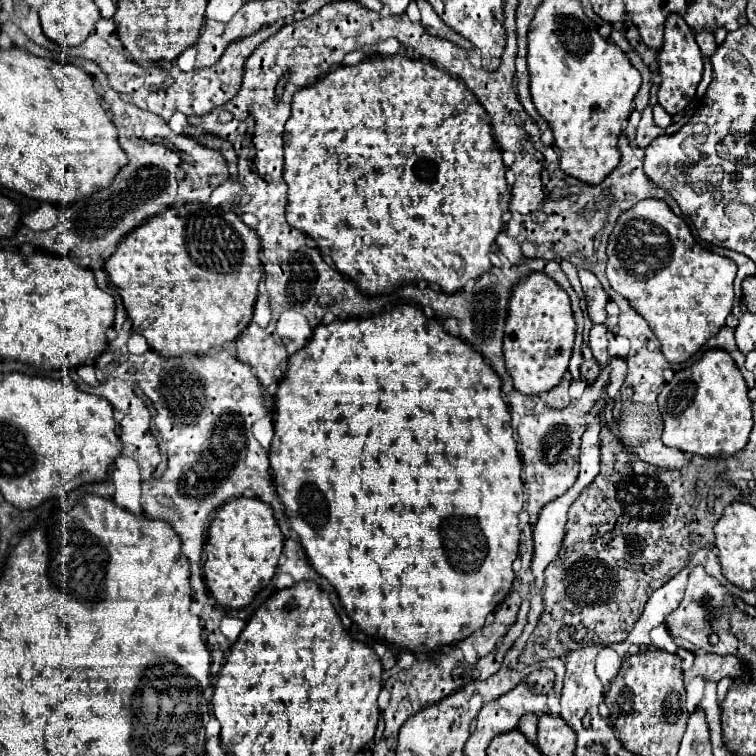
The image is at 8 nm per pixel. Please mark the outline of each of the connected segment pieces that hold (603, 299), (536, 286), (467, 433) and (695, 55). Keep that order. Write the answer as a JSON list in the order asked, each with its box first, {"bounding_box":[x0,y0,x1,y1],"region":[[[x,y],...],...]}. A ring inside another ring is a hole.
[{"bounding_box":[578,269,608,323],"region":[[[580,269],[578,275],[582,281],[582,289],[586,295],[586,309],[588,309],[592,323],[604,323],[606,321],[608,297],[606,297],[600,281],[596,279],[596,275],[592,271],[586,271],[586,269]]]},{"bounding_box":[504,273,574,395],"region":[[[532,273],[520,281],[512,289],[504,329],[504,361],[514,381],[514,389],[524,395],[542,395],[554,389],[568,371],[574,333],[574,313],[562,287],[544,273]]]},{"bounding_box":[270,305,524,653],"region":[[[400,305],[396,307],[394,311],[390,313],[382,313],[382,315],[374,315],[374,317],[366,317],[366,319],[346,319],[346,321],[332,321],[330,325],[318,325],[314,329],[314,335],[312,339],[308,341],[308,345],[304,349],[300,349],[296,355],[292,355],[288,359],[288,373],[284,377],[284,381],[280,381],[278,385],[278,391],[276,391],[276,403],[274,403],[274,439],[272,439],[272,449],[270,449],[270,467],[276,475],[274,479],[274,485],[276,485],[276,493],[280,495],[284,507],[286,507],[286,513],[290,515],[290,525],[292,529],[298,533],[300,537],[300,545],[304,547],[306,555],[308,555],[308,561],[310,565],[330,581],[330,585],[336,589],[344,609],[346,609],[346,615],[364,631],[368,633],[370,637],[374,639],[380,639],[384,641],[386,645],[394,645],[398,649],[406,649],[410,653],[420,653],[420,651],[426,651],[426,653],[434,653],[434,651],[440,651],[444,645],[452,645],[452,643],[458,643],[470,635],[474,635],[476,631],[480,631],[484,625],[486,625],[486,617],[490,613],[496,611],[496,607],[504,601],[504,597],[510,593],[512,589],[512,583],[514,583],[514,571],[512,571],[512,563],[518,559],[518,547],[520,547],[520,527],[518,527],[518,515],[522,511],[522,505],[524,505],[524,491],[522,491],[522,461],[518,457],[518,451],[516,451],[516,441],[514,441],[514,429],[510,427],[510,411],[508,411],[508,405],[502,401],[502,383],[500,383],[500,377],[492,371],[492,367],[482,359],[480,353],[474,353],[474,349],[464,343],[462,339],[458,337],[452,337],[448,335],[442,325],[432,319],[432,317],[426,317],[424,311],[416,305]]]},{"bounding_box":[658,15,704,115],"region":[[[670,15],[666,19],[666,33],[664,33],[664,47],[658,53],[658,63],[660,63],[660,89],[658,89],[658,103],[670,113],[676,115],[686,109],[690,99],[696,93],[696,87],[702,79],[704,71],[704,61],[700,55],[700,49],[696,45],[694,33],[690,27],[684,23],[680,15]]]}]

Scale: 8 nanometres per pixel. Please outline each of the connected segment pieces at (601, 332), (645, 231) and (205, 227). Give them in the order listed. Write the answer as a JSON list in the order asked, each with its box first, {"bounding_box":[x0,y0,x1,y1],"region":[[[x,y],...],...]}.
[{"bounding_box":[590,325,610,367],"region":[[[594,325],[590,329],[590,349],[592,349],[592,355],[594,359],[606,367],[610,365],[610,355],[608,355],[608,339],[606,339],[606,327],[604,325]]]},{"bounding_box":[606,199,736,363],"region":[[[646,199],[646,201],[640,201],[638,205],[634,205],[632,209],[624,211],[624,213],[618,217],[616,225],[614,225],[614,231],[612,231],[610,241],[608,241],[606,255],[608,255],[606,275],[608,275],[608,279],[610,279],[610,285],[612,285],[624,299],[628,299],[628,303],[648,321],[650,329],[654,331],[654,335],[656,335],[658,341],[660,341],[660,349],[662,349],[664,357],[666,357],[670,363],[686,363],[686,361],[690,361],[690,357],[694,357],[694,355],[704,347],[704,343],[706,343],[712,335],[718,335],[720,327],[724,327],[726,317],[728,317],[730,311],[732,311],[732,301],[734,301],[732,283],[734,283],[734,277],[736,277],[736,263],[730,261],[728,257],[720,257],[718,253],[712,253],[712,251],[700,247],[700,245],[696,243],[696,239],[692,237],[690,227],[686,225],[686,221],[684,221],[682,217],[674,215],[674,213],[670,211],[670,207],[668,207],[664,201],[660,201],[660,199]]]},{"bounding_box":[104,203,264,357],"region":[[[186,203],[154,215],[128,233],[108,257],[104,269],[132,319],[132,331],[142,335],[150,349],[158,351],[162,357],[180,357],[186,353],[208,353],[212,347],[222,347],[248,327],[254,313],[258,283],[264,273],[260,249],[262,245],[256,231],[244,225],[234,211]]]}]

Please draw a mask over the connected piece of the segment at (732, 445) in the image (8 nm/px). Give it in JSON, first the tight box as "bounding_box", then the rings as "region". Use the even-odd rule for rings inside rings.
{"bounding_box":[658,351,754,457],"region":[[[708,351],[692,367],[674,373],[674,379],[662,385],[658,407],[664,419],[664,445],[702,457],[738,453],[748,443],[754,425],[748,387],[726,351]]]}

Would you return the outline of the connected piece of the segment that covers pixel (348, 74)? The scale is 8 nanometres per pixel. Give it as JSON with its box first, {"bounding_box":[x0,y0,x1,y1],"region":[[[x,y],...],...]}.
{"bounding_box":[284,55,508,297],"region":[[[404,55],[392,57],[370,57],[352,67],[338,67],[328,73],[318,83],[300,89],[292,99],[292,115],[286,121],[284,129],[284,181],[288,183],[288,207],[286,219],[292,227],[310,235],[320,253],[332,257],[334,267],[354,281],[360,293],[372,297],[396,291],[402,285],[428,281],[436,283],[444,293],[462,291],[470,279],[478,279],[482,273],[492,269],[490,249],[496,241],[496,235],[502,231],[502,215],[508,211],[508,183],[504,179],[506,167],[502,163],[500,145],[494,139],[494,131],[488,119],[488,113],[478,103],[476,95],[450,73],[424,63],[420,59],[410,59]]]}

